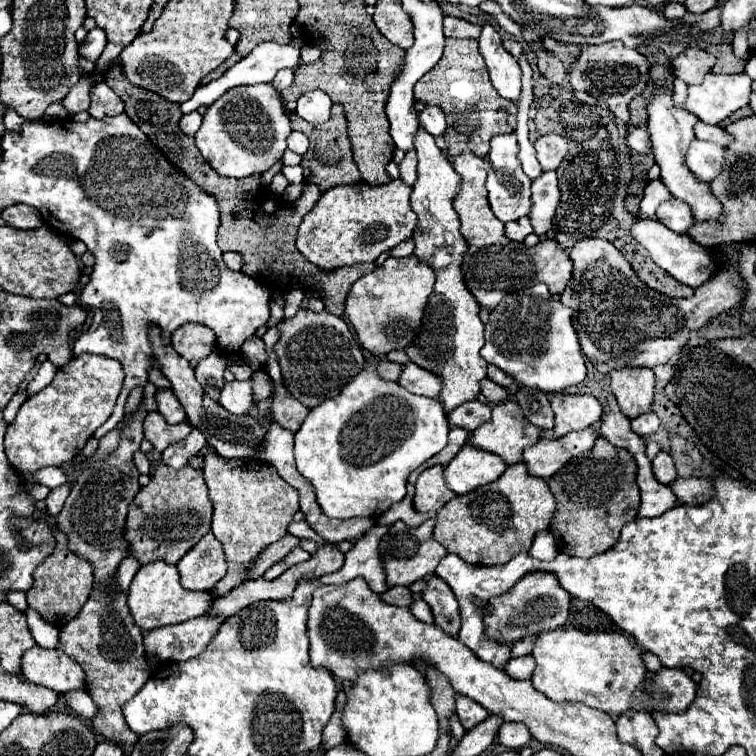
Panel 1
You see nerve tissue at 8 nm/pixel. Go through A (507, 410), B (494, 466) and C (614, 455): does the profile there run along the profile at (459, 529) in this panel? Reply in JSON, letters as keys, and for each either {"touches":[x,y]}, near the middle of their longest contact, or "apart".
{"A":{"touches":[515,462]},"B":{"touches":[483,484]},"C":{"touches":[555,502]}}

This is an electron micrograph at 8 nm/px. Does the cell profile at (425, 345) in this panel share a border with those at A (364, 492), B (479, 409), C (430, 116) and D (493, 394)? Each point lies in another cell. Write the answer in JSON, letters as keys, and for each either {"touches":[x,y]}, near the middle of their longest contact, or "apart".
{"A":{"touches":[439,376]},"B":{"touches":[461,404]},"C":{"touches":[427,129]},"D":{"touches":[479,383]}}

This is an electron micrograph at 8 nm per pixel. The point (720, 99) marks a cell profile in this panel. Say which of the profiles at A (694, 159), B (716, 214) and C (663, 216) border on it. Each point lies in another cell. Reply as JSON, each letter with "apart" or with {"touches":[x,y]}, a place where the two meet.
{"A":"apart","B":{"touches":[692,113]},"C":"apart"}

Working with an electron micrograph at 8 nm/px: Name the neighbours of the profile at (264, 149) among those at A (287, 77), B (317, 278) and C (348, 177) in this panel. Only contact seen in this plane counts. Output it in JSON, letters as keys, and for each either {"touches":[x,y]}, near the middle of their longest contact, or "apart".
{"A":{"touches":[275,87]},"B":{"touches":[213,168]},"C":{"touches":[289,120]}}

